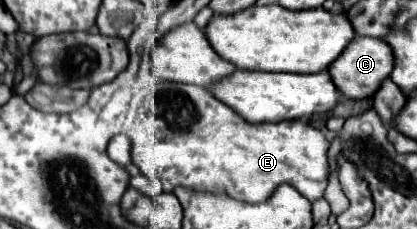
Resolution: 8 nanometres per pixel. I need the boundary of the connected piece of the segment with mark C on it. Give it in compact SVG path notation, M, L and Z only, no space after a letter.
M356 35L354 41L346 45L346 51L342 51L340 57L328 65L328 73L330 73L332 83L336 85L338 91L342 91L344 97L366 99L366 97L372 97L374 91L380 87L382 79L390 75L392 65L394 65L394 57L390 55L390 47L382 43L382 39Z

